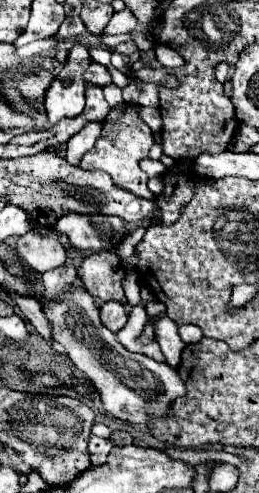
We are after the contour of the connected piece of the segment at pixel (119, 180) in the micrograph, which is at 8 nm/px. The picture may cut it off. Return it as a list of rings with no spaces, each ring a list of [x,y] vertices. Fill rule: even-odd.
[[[124,102],[120,106],[114,106],[110,110],[110,114],[104,118],[102,136],[98,138],[98,142],[94,144],[94,148],[82,156],[82,160],[80,160],[78,166],[82,170],[104,170],[106,174],[110,174],[112,182],[118,188],[128,190],[128,192],[136,194],[138,198],[154,200],[154,194],[146,186],[148,176],[138,166],[138,162],[148,156],[148,150],[152,148],[152,144],[154,144],[154,136],[152,136],[150,128],[138,118],[136,106]]]

